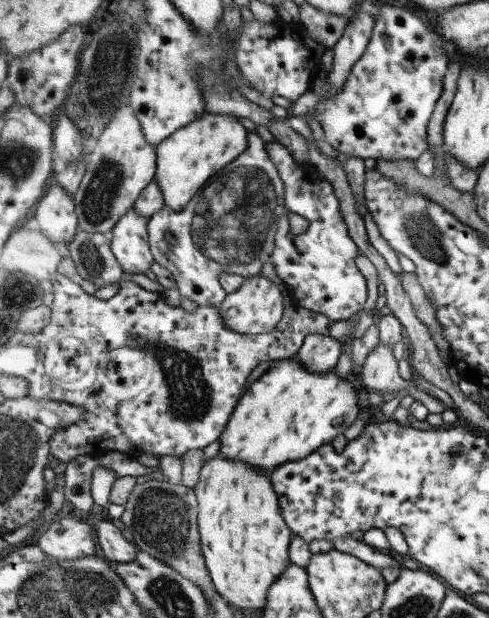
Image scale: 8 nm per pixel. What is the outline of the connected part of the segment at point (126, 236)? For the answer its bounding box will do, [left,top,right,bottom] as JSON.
[111,208,156,274]

